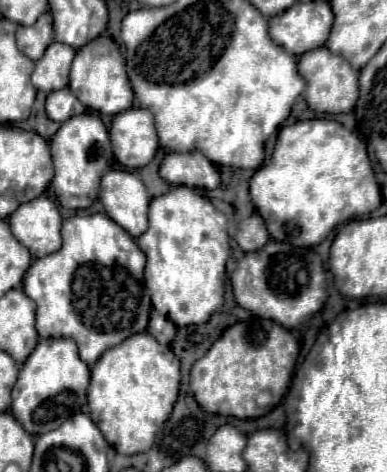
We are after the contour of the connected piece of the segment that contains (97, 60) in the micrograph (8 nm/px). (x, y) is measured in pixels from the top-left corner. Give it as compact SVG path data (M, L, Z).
M100 36L76 52L70 70L70 90L86 108L92 108L102 114L120 114L132 108L134 92L126 76L126 62L110 36Z

